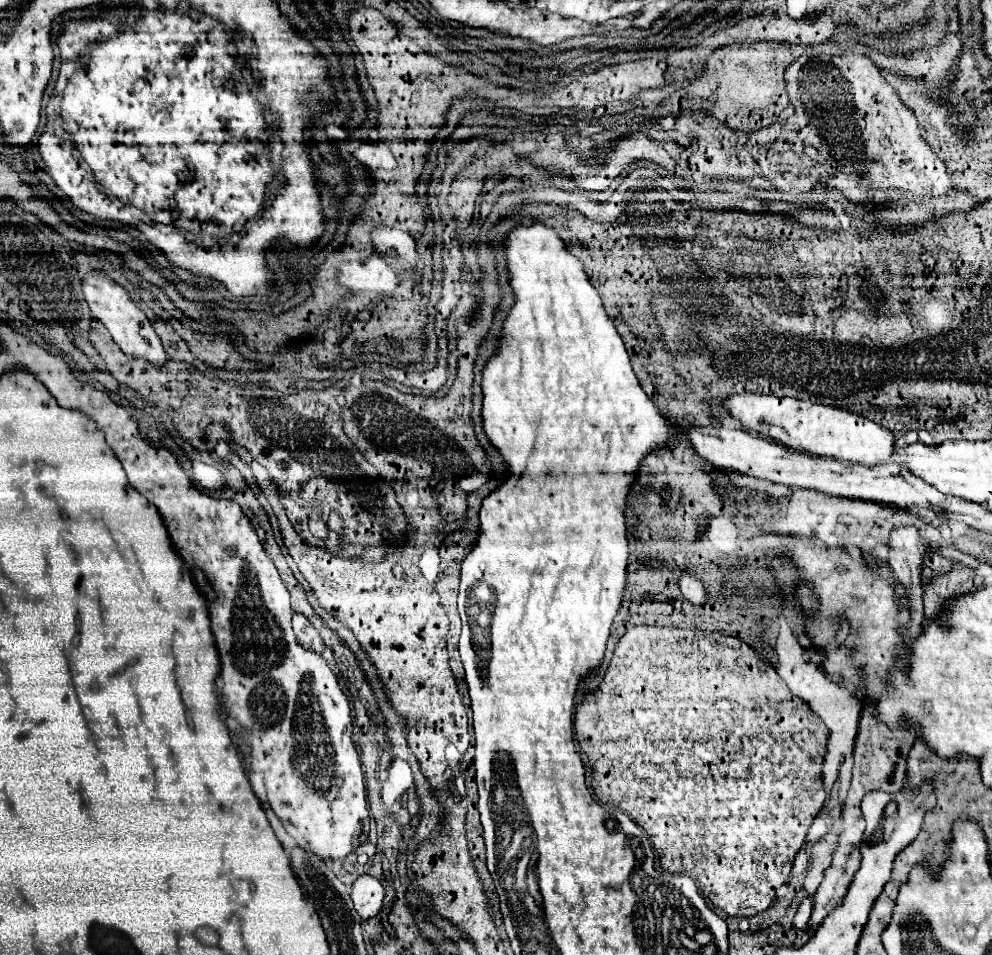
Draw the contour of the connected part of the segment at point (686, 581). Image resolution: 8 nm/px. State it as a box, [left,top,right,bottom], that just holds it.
[678,571,706,607]

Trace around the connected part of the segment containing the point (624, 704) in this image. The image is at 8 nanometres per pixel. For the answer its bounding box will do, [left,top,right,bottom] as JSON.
[574,625,828,917]

